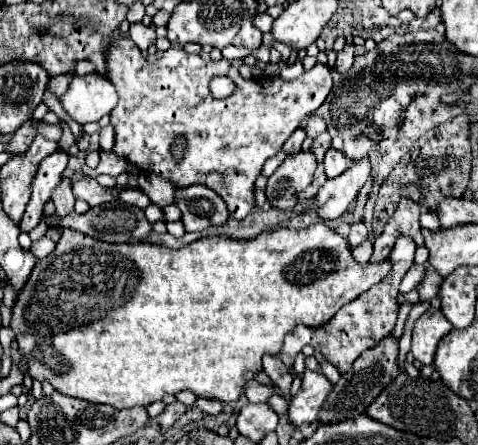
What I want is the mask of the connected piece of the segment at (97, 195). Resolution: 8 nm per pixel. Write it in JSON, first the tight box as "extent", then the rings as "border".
{"extent":[73,178,119,206],"border":[[[83,178],[83,180],[75,182],[73,184],[73,194],[75,194],[75,198],[89,202],[89,206],[99,206],[99,204],[105,204],[105,202],[113,202],[119,196],[113,188],[103,188],[97,180],[91,180],[91,178]]]}

